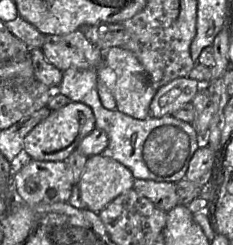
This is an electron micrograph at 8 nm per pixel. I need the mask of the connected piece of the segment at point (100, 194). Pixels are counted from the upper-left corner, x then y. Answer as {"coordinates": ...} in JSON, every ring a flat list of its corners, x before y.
{"coordinates":[[98,154,88,158,78,187,86,208,99,214,119,195,133,189,134,180,126,166]]}

